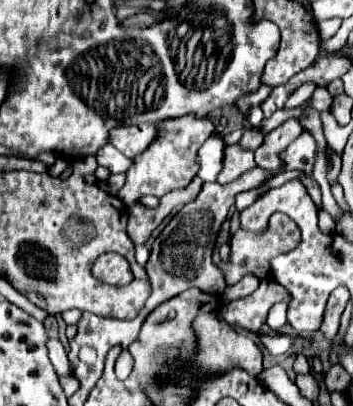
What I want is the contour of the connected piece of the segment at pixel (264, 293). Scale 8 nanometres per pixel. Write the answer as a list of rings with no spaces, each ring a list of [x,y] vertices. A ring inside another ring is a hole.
[[[265,277],[261,281],[259,289],[253,295],[245,297],[245,299],[239,299],[239,301],[231,301],[229,305],[225,305],[221,309],[221,317],[229,325],[239,325],[239,327],[245,327],[245,329],[253,331],[253,329],[259,329],[265,323],[269,307],[277,301],[289,303],[291,295],[283,285]],[[273,293],[279,293],[279,295],[273,295]]]

